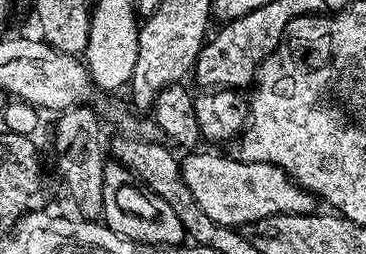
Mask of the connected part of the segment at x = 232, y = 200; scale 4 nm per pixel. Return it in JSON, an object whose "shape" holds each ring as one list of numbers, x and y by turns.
{"shape":[[195,150,182,157,181,173,203,214,207,214,211,222,241,230,247,224,259,222,259,218,271,218,271,214,318,211,318,197,290,179,281,167,271,163,247,163,233,156,201,151]]}

